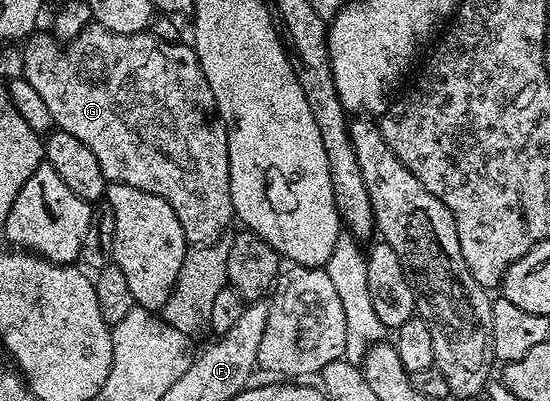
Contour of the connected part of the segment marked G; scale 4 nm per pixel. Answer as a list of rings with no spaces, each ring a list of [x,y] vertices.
[[[97,25],[85,27],[76,38],[69,40],[65,46],[53,34],[38,34],[31,34],[25,40],[24,45],[26,47],[21,48],[22,78],[28,81],[28,85],[34,86],[40,92],[40,98],[48,104],[48,113],[52,113],[54,127],[60,131],[67,131],[79,141],[84,141],[84,144],[92,149],[92,154],[99,161],[104,177],[110,183],[132,185],[144,193],[164,197],[168,201],[168,205],[172,205],[176,217],[180,217],[180,229],[184,229],[187,244],[205,245],[217,243],[219,239],[223,238],[227,234],[226,226],[229,225],[230,219],[232,223],[235,218],[232,193],[230,192],[230,162],[228,161],[226,126],[218,117],[212,97],[212,89],[204,77],[198,54],[194,52],[193,46],[186,44],[185,47],[185,42],[182,41],[165,43],[146,31],[137,31],[135,35],[121,35]]]

